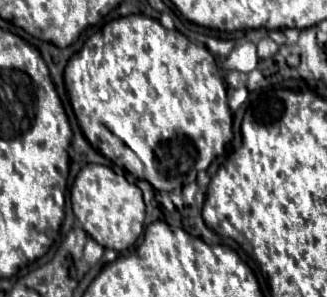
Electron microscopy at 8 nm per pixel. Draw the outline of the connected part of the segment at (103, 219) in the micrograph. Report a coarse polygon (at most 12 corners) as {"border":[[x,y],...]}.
{"border":[[105,165],[71,189],[73,213],[99,245],[123,251],[143,231],[141,189]]}

